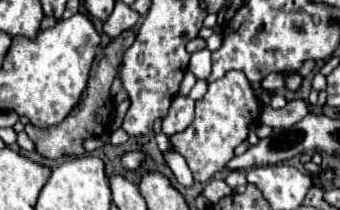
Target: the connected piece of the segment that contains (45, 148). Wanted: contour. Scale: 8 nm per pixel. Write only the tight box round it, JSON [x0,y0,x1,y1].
[25,29,137,159]

